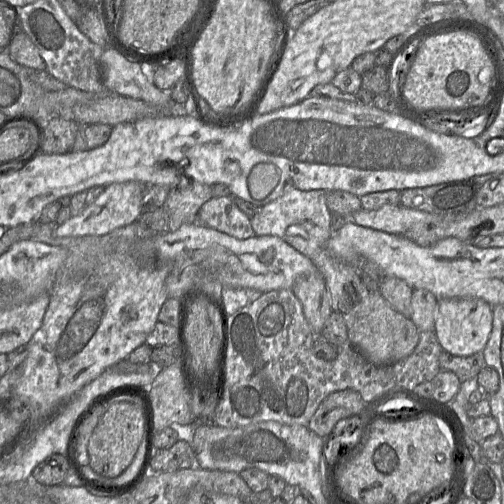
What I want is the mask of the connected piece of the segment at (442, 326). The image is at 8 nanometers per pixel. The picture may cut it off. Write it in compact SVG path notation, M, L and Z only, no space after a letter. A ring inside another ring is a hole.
M438 299L435 317L435 334L443 350L455 356L471 356L482 352L493 328L492 306L483 299Z

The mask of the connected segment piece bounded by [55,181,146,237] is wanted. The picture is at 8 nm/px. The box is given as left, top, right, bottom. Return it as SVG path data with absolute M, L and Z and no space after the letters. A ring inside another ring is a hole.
M136 181L106 186L103 193L91 205L84 208L78 215L71 216L61 225L56 225L56 234L60 237L101 236L134 223L143 209L142 196L145 187L146 185Z

